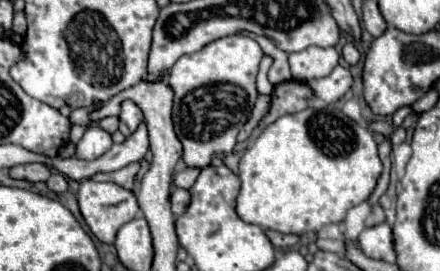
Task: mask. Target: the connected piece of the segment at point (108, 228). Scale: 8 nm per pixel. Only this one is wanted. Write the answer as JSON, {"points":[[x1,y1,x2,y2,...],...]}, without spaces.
{"points":[[84,179,80,183,80,189,76,193,78,197,78,205,82,211,82,217,86,219,88,227,92,229,92,233,102,241,102,243,114,243,114,237,118,233,118,229,126,223,132,221,136,217,136,213,140,211,138,201,134,191,128,191,116,183,96,183,92,179]]}

